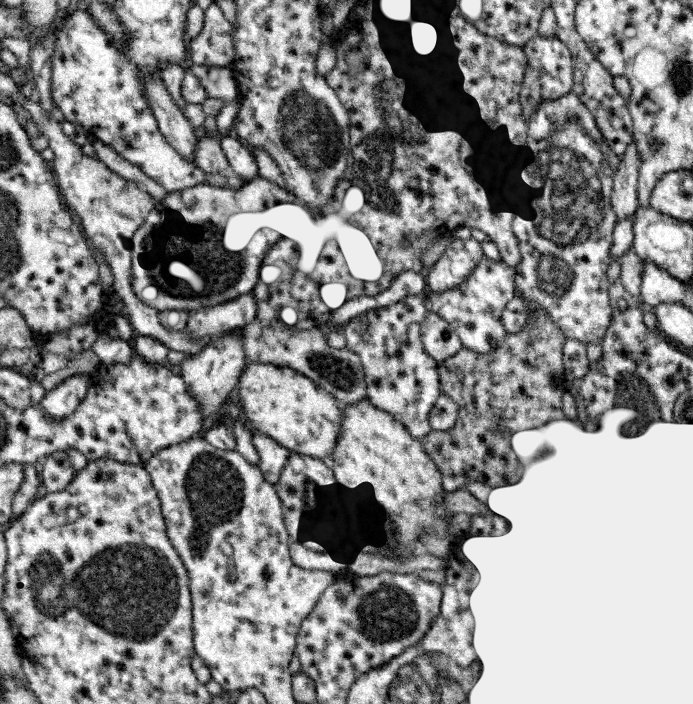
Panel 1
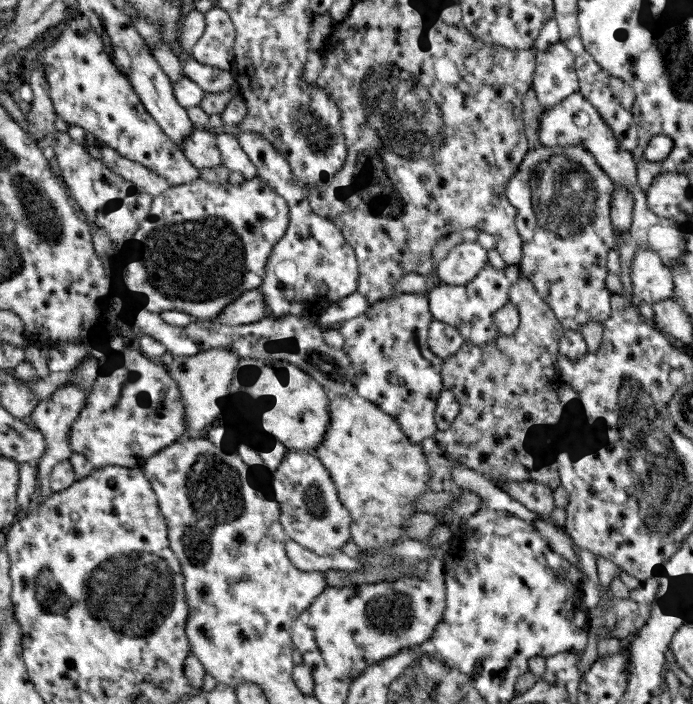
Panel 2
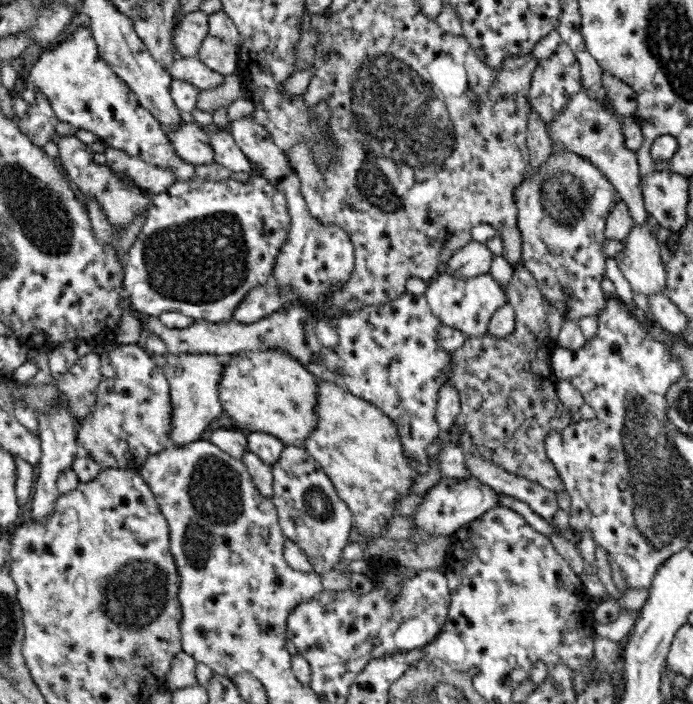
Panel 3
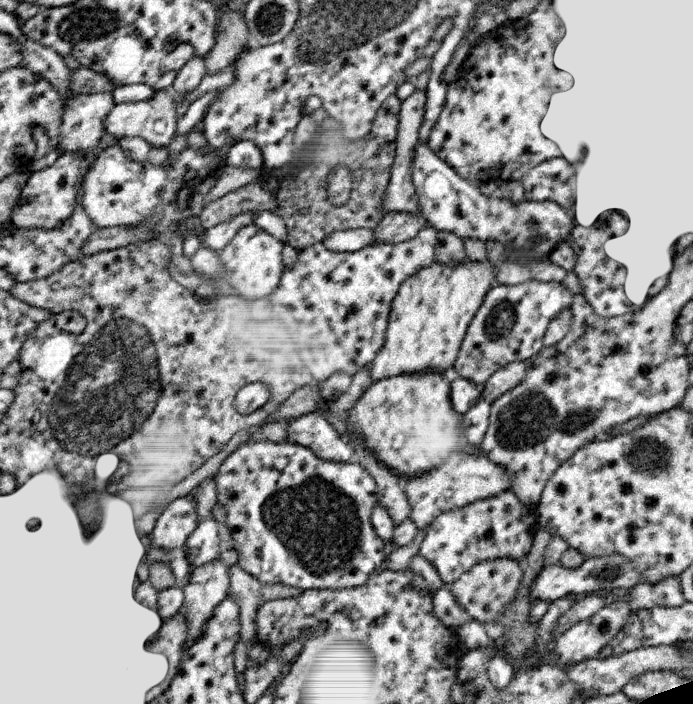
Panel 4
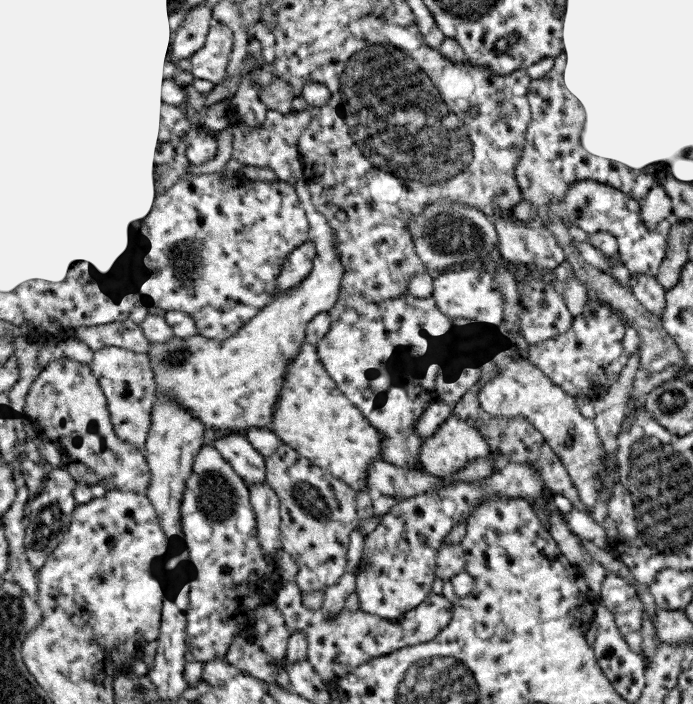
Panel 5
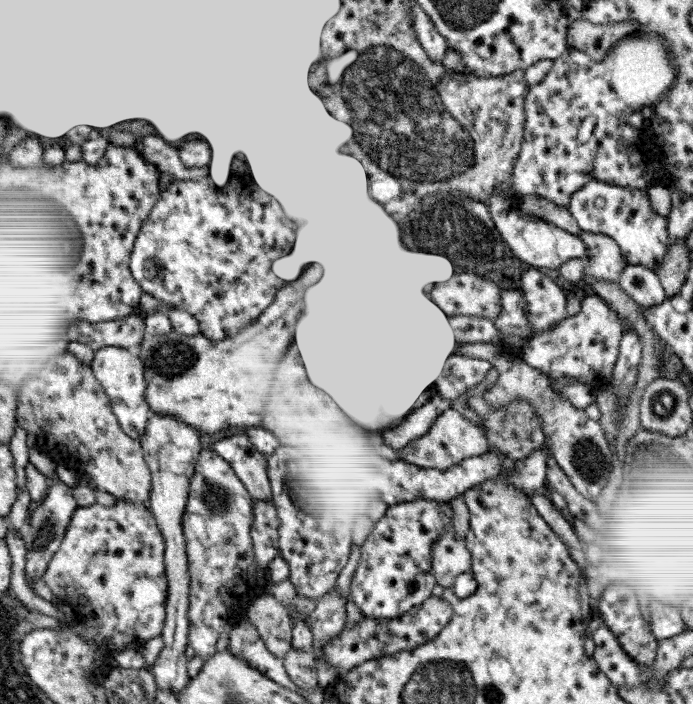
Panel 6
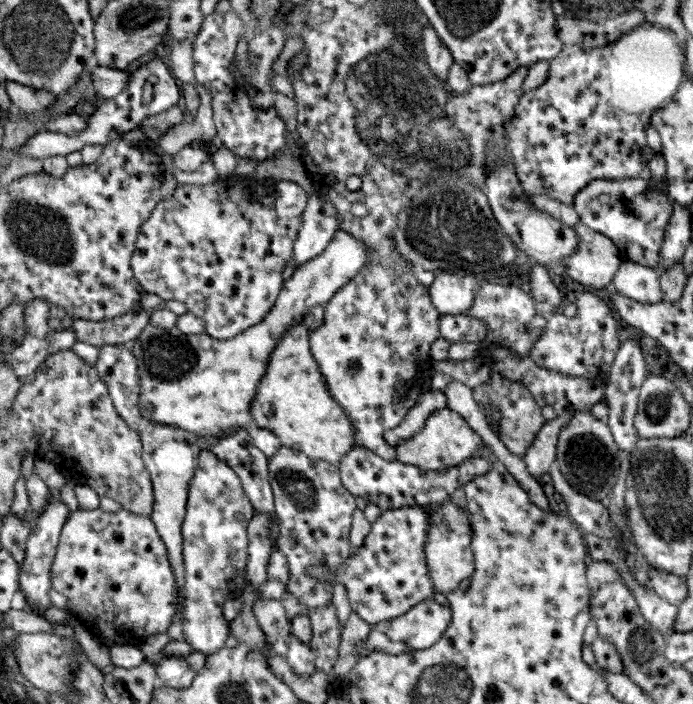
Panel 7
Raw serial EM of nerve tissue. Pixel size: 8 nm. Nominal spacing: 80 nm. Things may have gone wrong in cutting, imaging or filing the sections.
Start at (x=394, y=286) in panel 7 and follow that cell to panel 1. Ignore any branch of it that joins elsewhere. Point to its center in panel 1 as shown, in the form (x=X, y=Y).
(x=401, y=379)

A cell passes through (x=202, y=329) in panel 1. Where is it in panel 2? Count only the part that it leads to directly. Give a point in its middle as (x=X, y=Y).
(x=251, y=307)

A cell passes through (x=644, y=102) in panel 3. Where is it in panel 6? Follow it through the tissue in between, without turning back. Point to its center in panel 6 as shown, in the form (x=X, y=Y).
(x=691, y=125)

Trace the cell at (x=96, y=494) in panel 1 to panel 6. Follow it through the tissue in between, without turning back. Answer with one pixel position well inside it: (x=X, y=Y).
(x=111, y=577)

